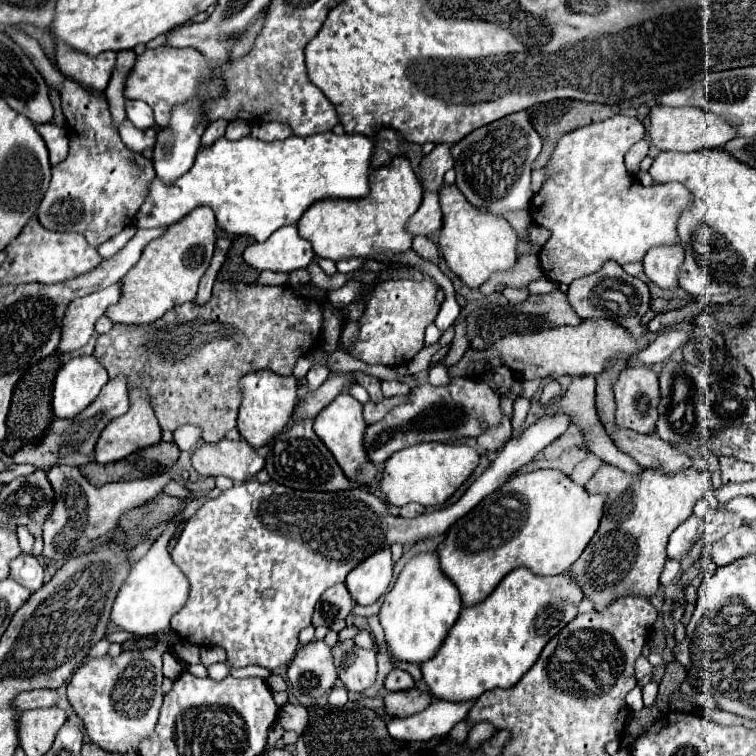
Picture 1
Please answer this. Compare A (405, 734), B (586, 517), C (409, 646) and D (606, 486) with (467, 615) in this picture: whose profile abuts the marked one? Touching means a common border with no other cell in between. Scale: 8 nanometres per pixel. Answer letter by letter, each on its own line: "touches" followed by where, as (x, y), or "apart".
A: touches (453, 701)
B: touches (506, 575)
C: touches (444, 639)
D: touches (575, 583)

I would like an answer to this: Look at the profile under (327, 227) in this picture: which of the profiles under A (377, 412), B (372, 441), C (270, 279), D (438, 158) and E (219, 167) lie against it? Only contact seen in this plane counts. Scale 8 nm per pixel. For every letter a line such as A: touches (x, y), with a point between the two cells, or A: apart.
A: apart
B: apart
C: apart
D: touches (420, 182)
E: touches (339, 200)

